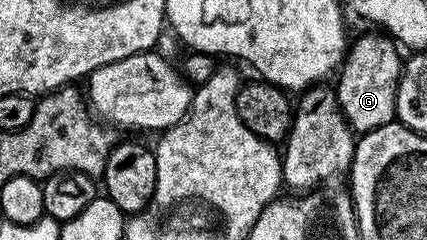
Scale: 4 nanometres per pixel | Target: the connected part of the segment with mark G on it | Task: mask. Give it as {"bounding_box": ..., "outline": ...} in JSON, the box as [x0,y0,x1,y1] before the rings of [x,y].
{"bounding_box":[336,32,404,135],"outline":[[[382,32],[374,33],[378,34],[362,34],[349,43],[346,57],[336,74],[336,93],[342,115],[351,130],[359,135],[395,121],[396,92],[404,65],[403,55],[398,55],[399,47],[394,39]]]}

